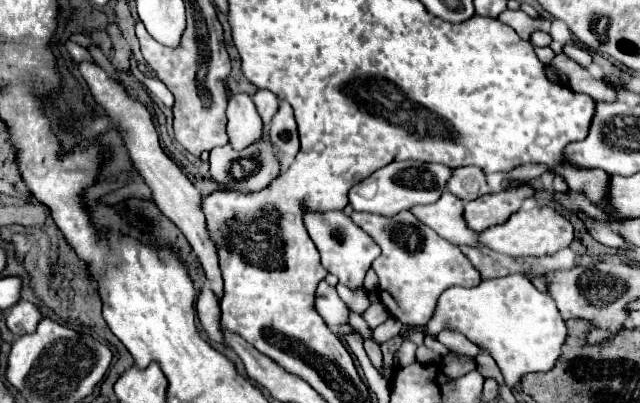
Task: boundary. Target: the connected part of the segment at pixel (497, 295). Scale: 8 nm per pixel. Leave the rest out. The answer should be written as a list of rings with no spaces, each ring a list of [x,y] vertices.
[[[518,273],[500,279],[484,279],[476,287],[450,287],[448,291],[444,291],[444,295],[440,295],[436,315],[430,321],[430,335],[436,337],[446,327],[464,333],[472,343],[488,349],[496,359],[498,367],[502,369],[508,387],[514,387],[520,381],[520,377],[526,373],[550,371],[558,361],[558,357],[562,355],[562,345],[566,343],[568,337],[566,321],[562,319],[554,299],[550,295],[540,293],[526,277]]]

